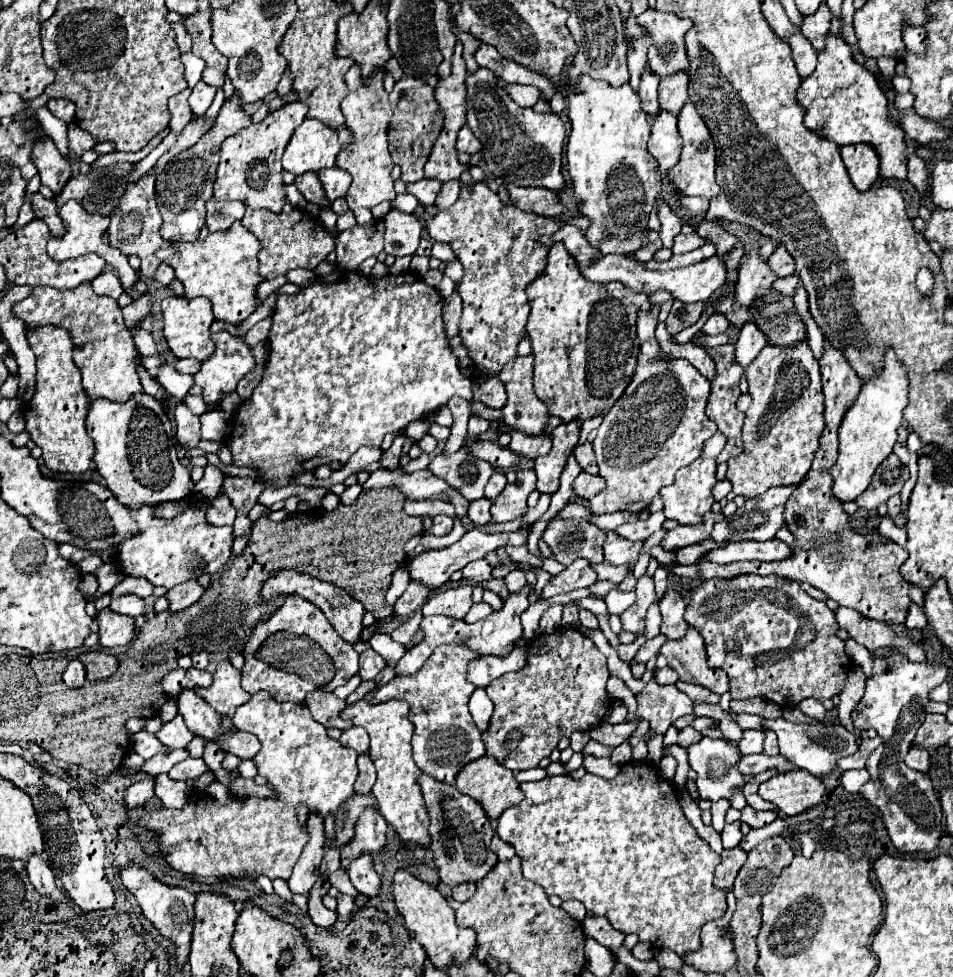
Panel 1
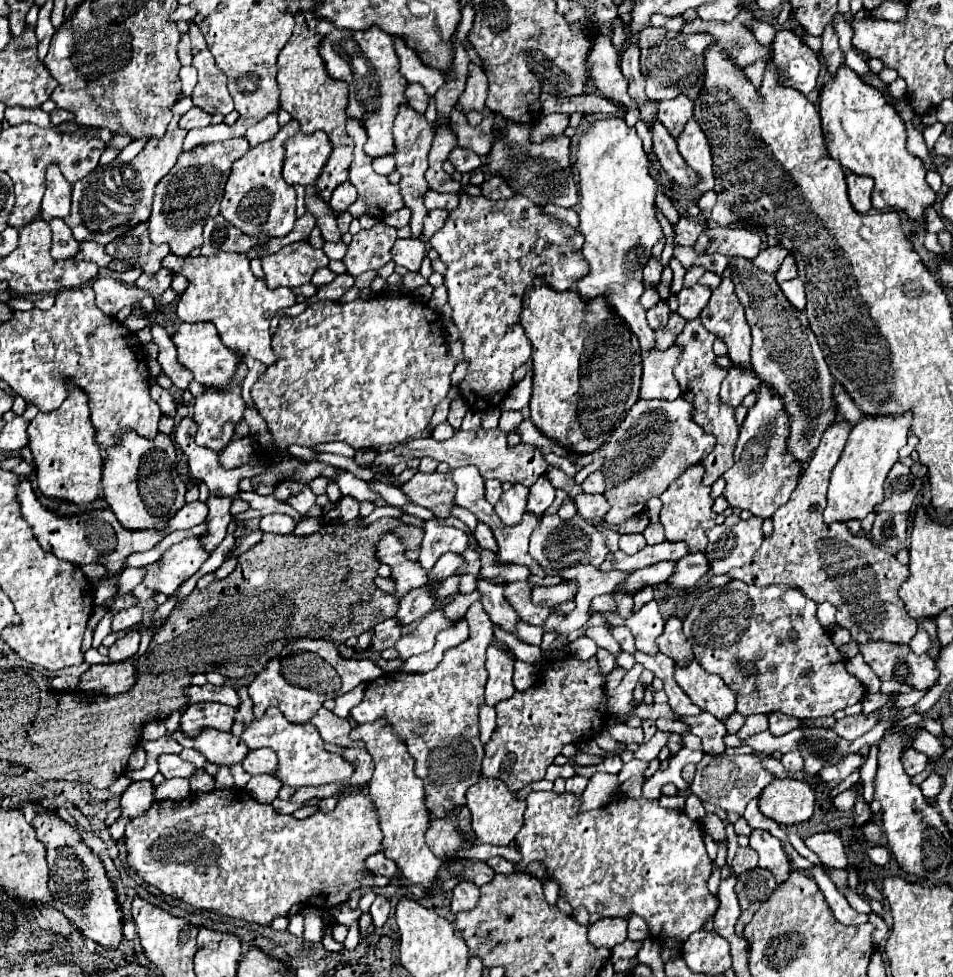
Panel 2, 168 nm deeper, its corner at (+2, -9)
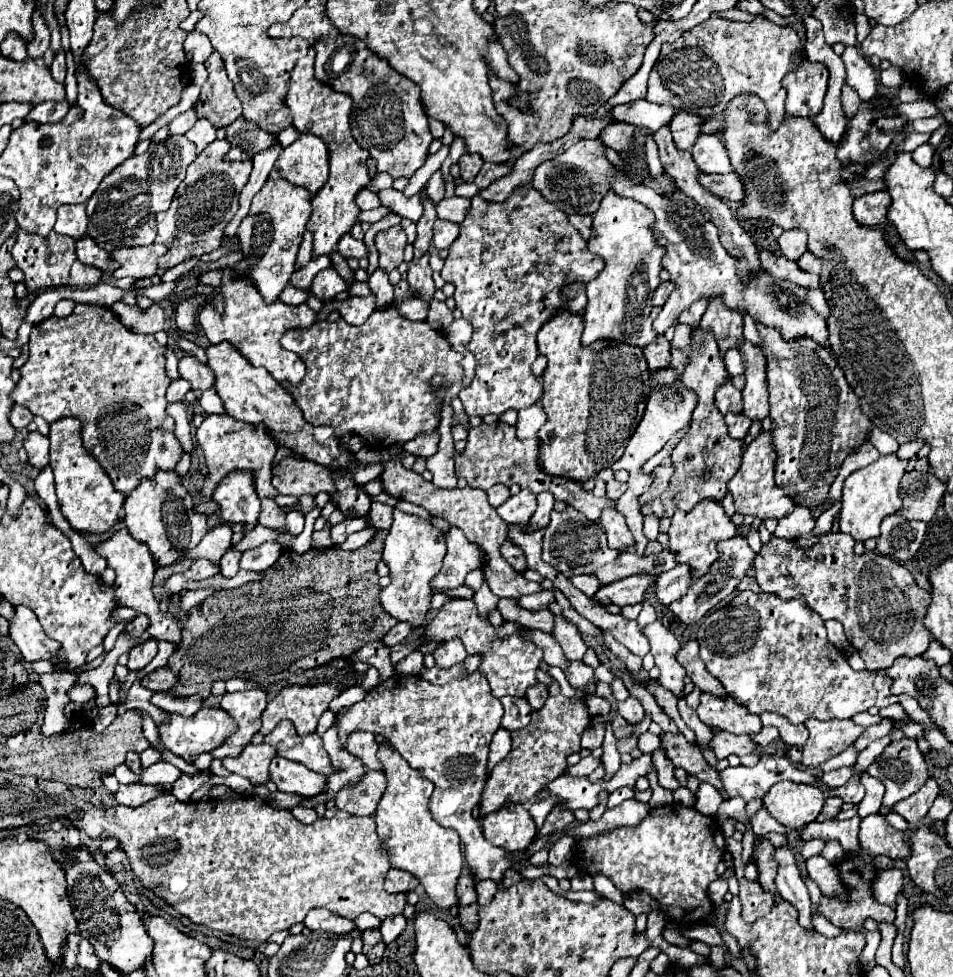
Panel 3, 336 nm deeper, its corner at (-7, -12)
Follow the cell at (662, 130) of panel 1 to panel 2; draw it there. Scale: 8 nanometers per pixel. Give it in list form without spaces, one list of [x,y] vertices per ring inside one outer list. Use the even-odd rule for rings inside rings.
[[[730,266],[726,268],[718,290],[712,292],[712,298],[700,318],[702,324],[728,346],[732,364],[750,368],[750,326],[744,318],[744,308],[734,294]]]

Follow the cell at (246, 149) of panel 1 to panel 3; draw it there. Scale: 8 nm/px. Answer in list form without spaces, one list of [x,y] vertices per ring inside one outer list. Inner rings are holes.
[[[267,179],[261,191],[253,197],[247,217],[237,229],[245,259],[233,269],[237,275],[247,275],[261,291],[267,303],[275,301],[287,285],[297,259],[297,249],[303,239],[305,225],[311,215],[311,193],[303,187],[287,183],[287,179]]]

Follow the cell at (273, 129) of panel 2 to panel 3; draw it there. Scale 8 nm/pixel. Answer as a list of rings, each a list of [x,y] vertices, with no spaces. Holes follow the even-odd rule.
[[[277,141],[275,145],[259,151],[255,157],[253,157],[253,171],[251,171],[251,177],[249,177],[249,183],[243,187],[243,193],[241,193],[241,207],[239,211],[235,213],[235,217],[243,219],[249,211],[249,205],[251,205],[251,199],[253,195],[263,187],[265,179],[269,177],[269,171],[273,169],[273,163],[277,161],[279,153],[283,151],[281,143]]]

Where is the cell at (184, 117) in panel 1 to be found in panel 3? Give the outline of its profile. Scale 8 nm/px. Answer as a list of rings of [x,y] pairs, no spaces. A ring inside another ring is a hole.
[[[171,135],[159,143],[157,149],[153,143],[143,155],[123,161],[99,183],[97,191],[87,201],[87,235],[107,253],[119,247],[151,245],[157,233],[155,215],[159,211],[167,211],[173,193],[185,179],[185,169],[195,155],[195,143],[187,141],[185,135]]]

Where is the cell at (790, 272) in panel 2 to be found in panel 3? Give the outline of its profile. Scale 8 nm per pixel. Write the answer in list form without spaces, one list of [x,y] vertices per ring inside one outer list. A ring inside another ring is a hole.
[[[805,251],[805,253],[801,255],[801,259],[797,261],[797,265],[799,265],[799,269],[805,271],[805,273],[819,273],[819,271],[821,271],[819,259],[813,257],[809,251]]]

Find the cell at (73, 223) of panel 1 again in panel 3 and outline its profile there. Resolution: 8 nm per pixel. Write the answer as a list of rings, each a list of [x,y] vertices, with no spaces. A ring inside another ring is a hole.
[[[185,355],[179,359],[179,373],[183,379],[187,379],[191,383],[193,391],[205,391],[209,387],[213,387],[213,375],[211,369],[201,363],[197,357]]]

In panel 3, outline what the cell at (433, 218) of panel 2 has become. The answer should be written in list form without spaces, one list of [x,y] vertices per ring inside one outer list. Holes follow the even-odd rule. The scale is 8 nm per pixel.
[[[437,219],[435,225],[433,225],[433,245],[437,249],[447,249],[459,235],[459,225],[457,223],[451,223],[451,221],[443,221],[443,219]]]

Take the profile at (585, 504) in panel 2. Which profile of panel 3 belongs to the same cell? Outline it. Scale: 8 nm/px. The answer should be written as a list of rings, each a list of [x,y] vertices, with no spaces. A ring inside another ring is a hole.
[[[611,507],[603,509],[601,517],[599,517],[599,523],[601,523],[601,527],[605,529],[605,533],[609,537],[611,547],[621,551],[625,545],[633,543],[633,537],[631,537],[631,533],[627,529],[625,517],[617,509],[611,509]]]

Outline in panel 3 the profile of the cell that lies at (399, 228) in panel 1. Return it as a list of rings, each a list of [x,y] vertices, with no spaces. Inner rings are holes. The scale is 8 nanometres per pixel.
[[[425,253],[423,257],[419,257],[417,261],[409,261],[409,271],[407,271],[407,281],[409,281],[409,287],[413,291],[417,291],[423,299],[429,299],[433,297],[435,293],[435,285],[433,285],[433,279],[431,279],[431,267],[429,267],[429,255],[431,253]]]

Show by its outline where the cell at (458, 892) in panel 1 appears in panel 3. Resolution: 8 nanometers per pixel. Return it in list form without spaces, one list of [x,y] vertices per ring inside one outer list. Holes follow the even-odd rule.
[[[483,879],[475,883],[475,893],[477,893],[477,905],[487,905],[497,891],[497,883],[491,879]]]

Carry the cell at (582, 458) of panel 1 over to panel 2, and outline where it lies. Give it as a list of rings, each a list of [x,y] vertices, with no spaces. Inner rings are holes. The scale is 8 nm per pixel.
[[[594,472],[594,474],[590,474],[590,476],[584,480],[582,488],[584,488],[586,494],[602,494],[604,488],[606,488],[602,472]]]

